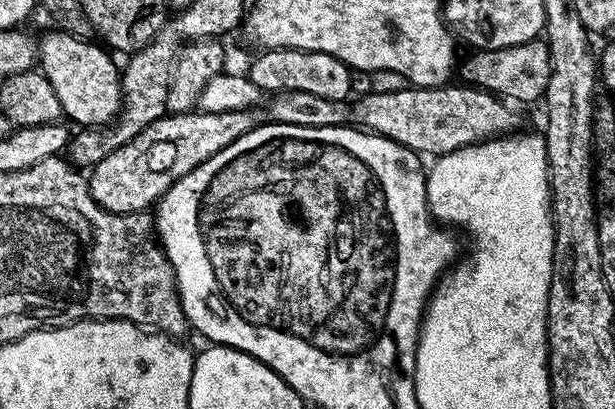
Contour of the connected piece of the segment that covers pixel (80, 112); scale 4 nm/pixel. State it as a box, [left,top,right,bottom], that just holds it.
[35,33,121,128]

